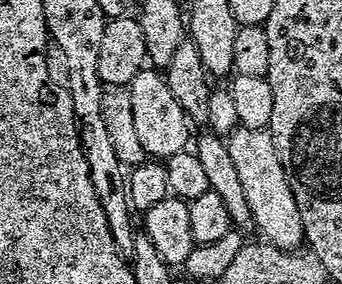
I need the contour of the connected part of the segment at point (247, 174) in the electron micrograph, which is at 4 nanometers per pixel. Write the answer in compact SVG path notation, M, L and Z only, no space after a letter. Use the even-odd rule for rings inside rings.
M237 126L226 143L230 158L238 170L242 182L242 191L246 194L246 203L250 205L252 224L261 232L263 239L276 248L296 250L299 244L305 243L302 214L298 214L298 202L294 202L294 190L282 170L282 162L274 144L272 133L260 128Z

